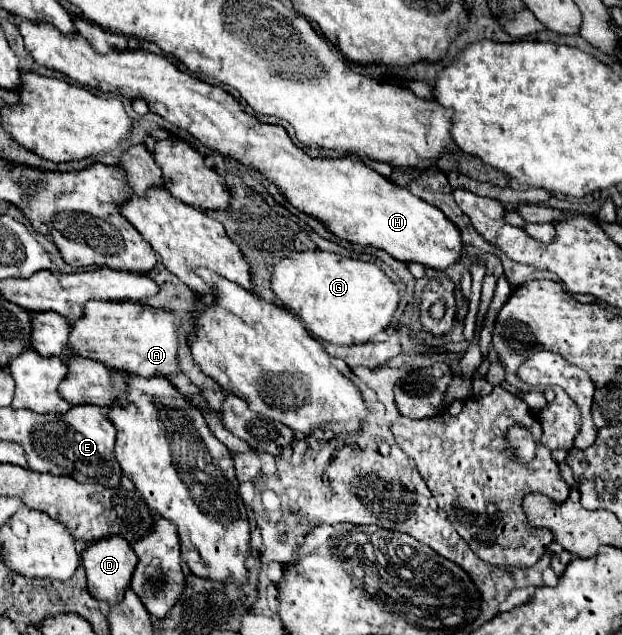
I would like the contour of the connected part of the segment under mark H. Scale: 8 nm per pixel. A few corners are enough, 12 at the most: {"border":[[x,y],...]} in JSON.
{"border":[[18,16],[40,66],[146,100],[338,238],[442,272],[460,228],[358,156],[310,158],[220,86]]}

